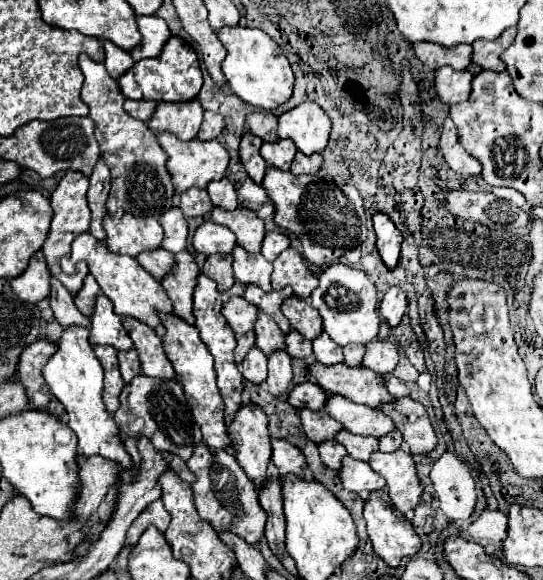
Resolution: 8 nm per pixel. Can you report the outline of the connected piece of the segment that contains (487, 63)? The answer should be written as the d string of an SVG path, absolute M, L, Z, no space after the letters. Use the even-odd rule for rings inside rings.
M506 29L496 41L476 41L472 43L472 63L482 69L504 71L504 61L500 59L502 51L514 41L516 29Z

